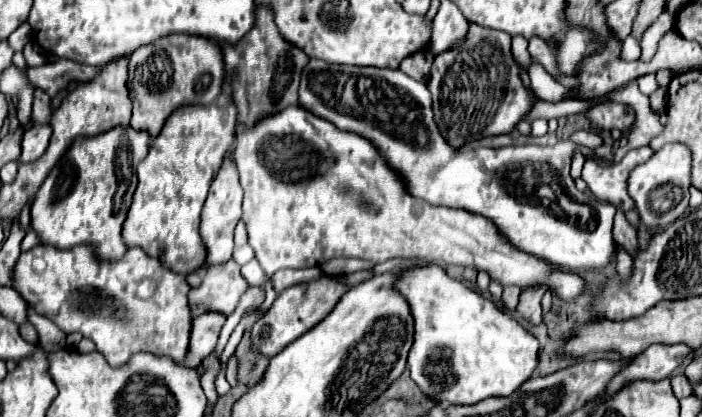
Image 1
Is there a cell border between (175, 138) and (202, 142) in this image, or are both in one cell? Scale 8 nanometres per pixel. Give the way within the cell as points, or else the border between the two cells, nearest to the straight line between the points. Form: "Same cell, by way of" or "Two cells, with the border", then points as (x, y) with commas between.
Same cell, by way of (189, 139)

